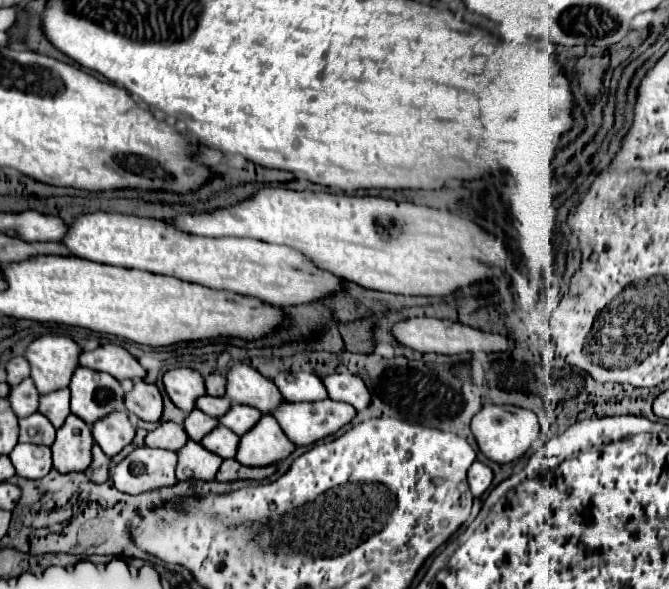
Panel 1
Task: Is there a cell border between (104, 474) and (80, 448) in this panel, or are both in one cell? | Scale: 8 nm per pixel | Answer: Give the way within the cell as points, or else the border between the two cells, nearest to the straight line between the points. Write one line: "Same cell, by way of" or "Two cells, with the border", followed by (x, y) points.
Two cells, with the border (84, 473), (88, 469), (88, 466), (90, 466), (91, 461), (93, 460), (92, 448), (95, 446), (95, 444)

